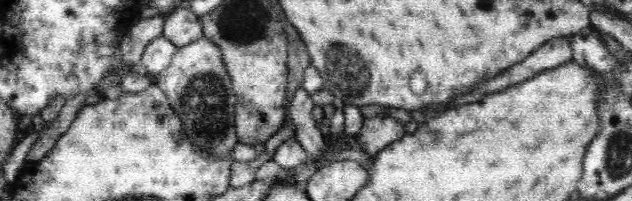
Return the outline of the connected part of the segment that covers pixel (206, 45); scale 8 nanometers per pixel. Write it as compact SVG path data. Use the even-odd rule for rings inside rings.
M197 38L193 43L178 48L167 70L158 74L157 78L157 86L166 93L170 106L183 122L186 134L189 134L190 141L194 143L197 151L202 151L202 153L208 151L217 157L223 157L233 151L235 145L239 143L234 124L235 92L223 58L221 58L221 48L211 38Z

